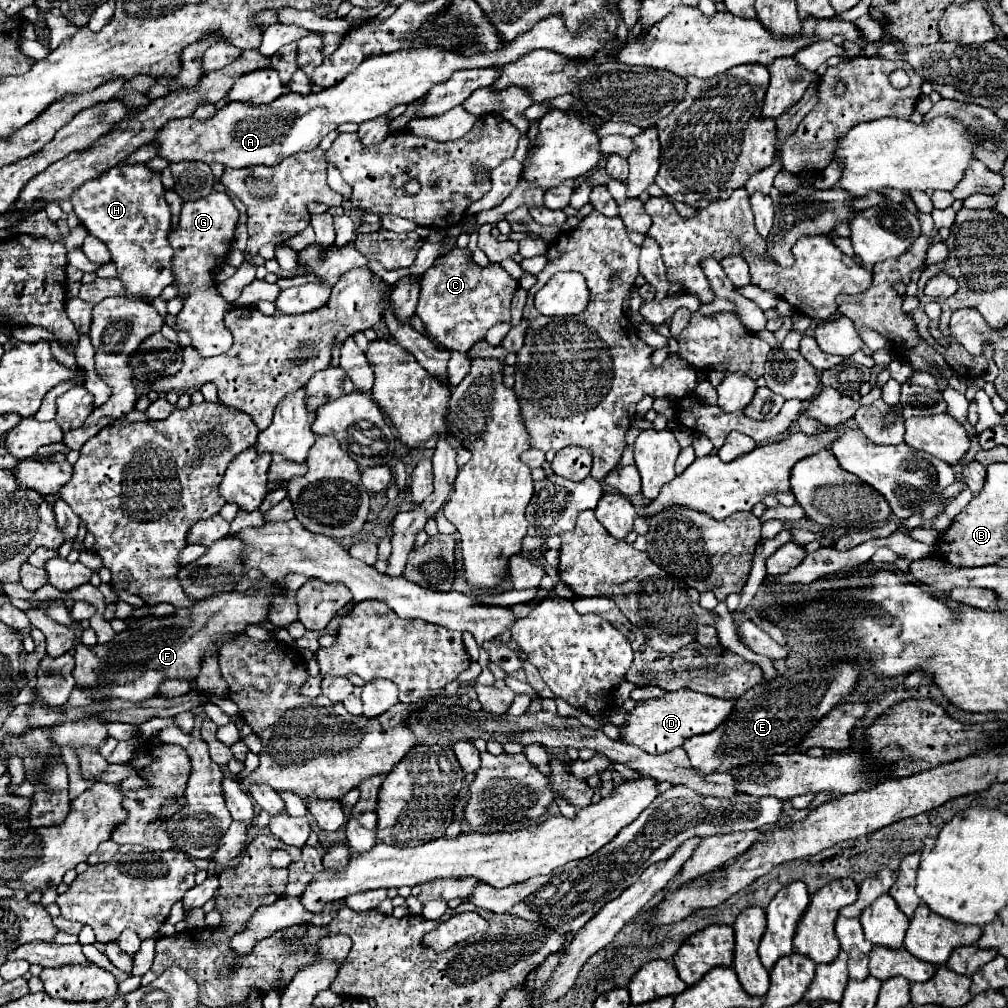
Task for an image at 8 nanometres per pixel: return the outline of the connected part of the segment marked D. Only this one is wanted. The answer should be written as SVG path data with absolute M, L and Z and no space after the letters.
M677 690L657 700L637 702L635 708L629 710L629 716L625 718L623 726L619 728L619 740L639 746L647 754L665 754L673 748L681 748L683 742L691 736L715 730L729 716L731 708L731 700L721 700L691 690Z

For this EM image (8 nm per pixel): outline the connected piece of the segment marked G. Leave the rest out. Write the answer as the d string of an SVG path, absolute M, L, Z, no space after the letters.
M211 192L207 198L197 202L185 202L181 210L181 222L175 232L169 234L171 246L175 250L173 258L173 272L175 284L181 288L181 296L187 296L183 310L177 316L177 328L187 330L193 348L201 356L217 356L231 348L233 336L225 328L223 316L231 310L231 304L225 302L215 290L215 282L211 280L211 272L227 258L235 234L239 212L233 206L231 198L225 192Z

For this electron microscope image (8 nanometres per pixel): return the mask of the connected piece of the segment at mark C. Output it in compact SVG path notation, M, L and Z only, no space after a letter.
M461 248L437 258L421 276L421 296L415 312L423 320L425 334L435 344L457 352L469 352L473 344L485 340L491 326L511 320L511 298L519 288L517 280L513 280L499 264L481 268L469 260L471 252Z

